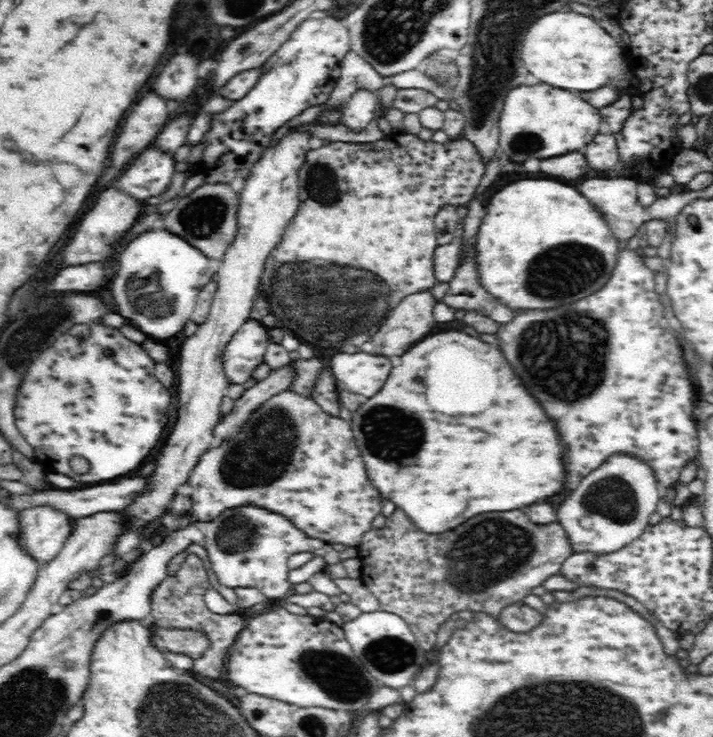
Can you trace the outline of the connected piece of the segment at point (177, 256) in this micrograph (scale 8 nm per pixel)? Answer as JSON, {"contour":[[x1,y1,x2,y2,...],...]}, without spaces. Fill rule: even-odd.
{"contour":[[164,229,140,233,116,258,120,266,112,284,112,296,118,315,160,343,184,330,196,308,199,292,215,276,200,250]]}

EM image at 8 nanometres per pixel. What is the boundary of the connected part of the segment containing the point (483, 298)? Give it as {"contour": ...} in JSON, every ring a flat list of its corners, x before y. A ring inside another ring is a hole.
{"contour":[[471,246,465,258,459,260,455,275,449,280,447,293,440,298,440,302,448,304,452,308,466,308,470,310,482,310,492,298,480,285,476,274,476,259,474,248]]}

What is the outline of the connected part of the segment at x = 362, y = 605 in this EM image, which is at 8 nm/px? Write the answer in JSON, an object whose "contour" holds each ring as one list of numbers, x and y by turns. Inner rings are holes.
{"contour":[[327,564,321,571,340,588,341,592,350,597,349,602,357,606,362,613,380,611,379,600,368,590,361,578,333,577,330,566]]}

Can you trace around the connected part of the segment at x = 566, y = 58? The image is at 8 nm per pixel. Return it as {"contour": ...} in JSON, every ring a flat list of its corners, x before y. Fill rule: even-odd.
{"contour":[[569,9,537,18,526,30,524,44,522,44,521,61,528,68,528,72,534,74,540,82,546,82,554,88,566,88,566,90,580,90,580,92,598,90,620,74,627,60,628,56,622,56,622,47,618,46,616,40,600,27,594,18]]}

